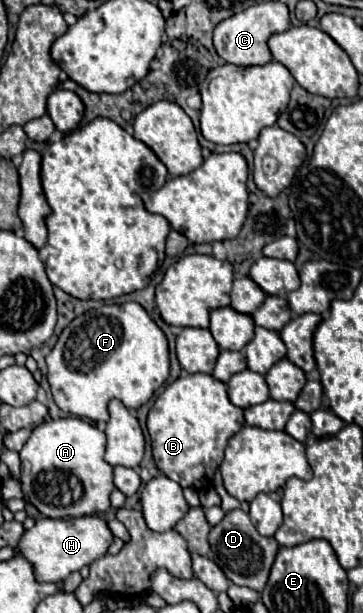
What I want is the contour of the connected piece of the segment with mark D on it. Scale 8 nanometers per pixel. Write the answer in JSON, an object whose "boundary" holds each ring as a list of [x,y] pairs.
{"boundary":[[[243,510],[227,512],[227,516],[217,526],[211,528],[209,544],[211,544],[211,550],[209,550],[207,556],[225,572],[225,576],[233,584],[253,588],[259,594],[263,592],[263,588],[267,584],[269,570],[271,570],[273,560],[275,560],[275,554],[279,550],[279,544],[277,544],[275,538],[261,536],[257,532],[257,528],[251,524],[249,514],[245,514]]]}

